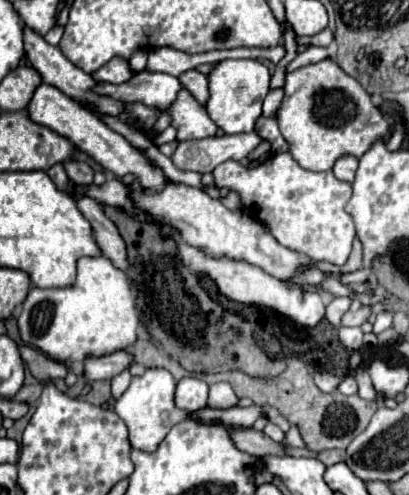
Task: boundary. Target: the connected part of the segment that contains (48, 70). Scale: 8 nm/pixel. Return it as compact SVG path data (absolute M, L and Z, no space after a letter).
M24 26L24 52L26 52L26 58L30 60L32 68L42 76L42 82L46 84L52 84L56 86L60 92L64 92L66 96L78 100L80 104L92 104L96 110L104 112L104 114L112 114L112 116L118 116L122 110L124 110L124 104L120 100L114 100L114 98L108 98L108 96L96 96L92 92L94 88L94 80L90 74L86 74L84 70L76 68L60 50L58 46L52 46L48 44L42 36L36 36L36 32L32 32L32 28Z

